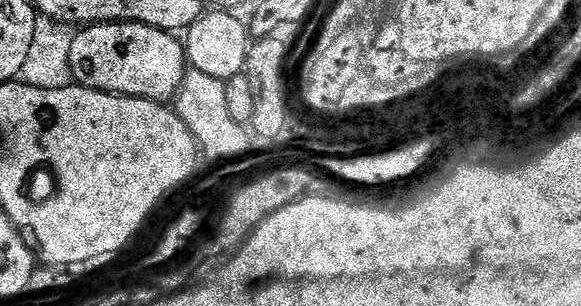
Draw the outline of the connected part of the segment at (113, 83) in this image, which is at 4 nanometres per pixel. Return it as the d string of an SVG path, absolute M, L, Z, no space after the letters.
M94 24L77 31L70 49L72 78L81 88L168 102L180 91L186 71L183 43L173 33L145 24Z

